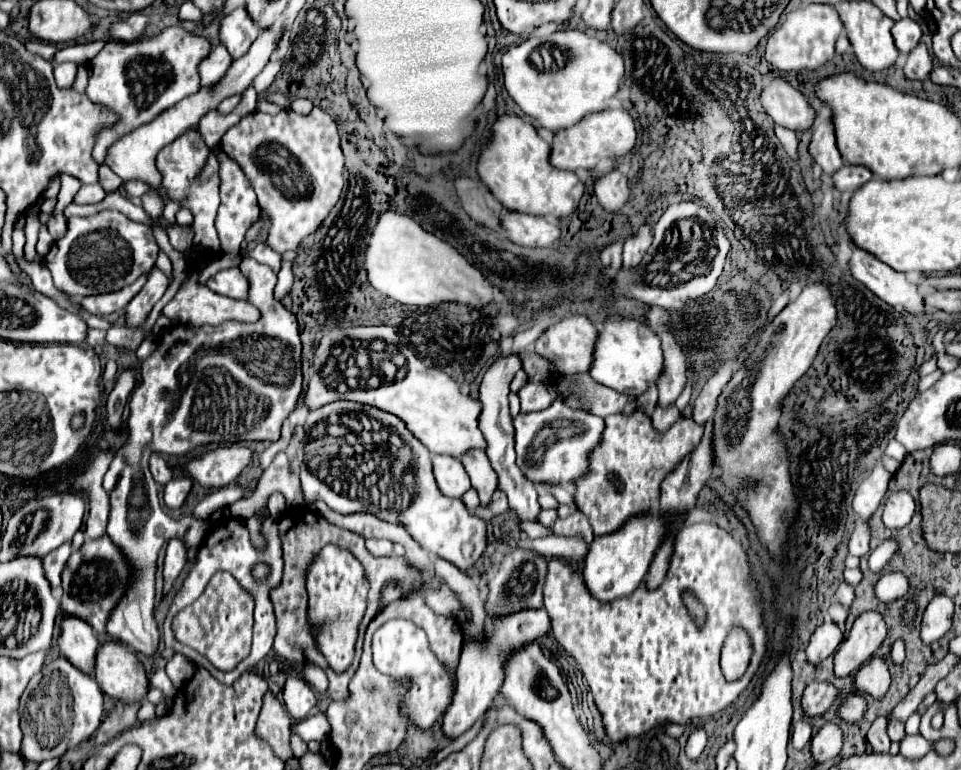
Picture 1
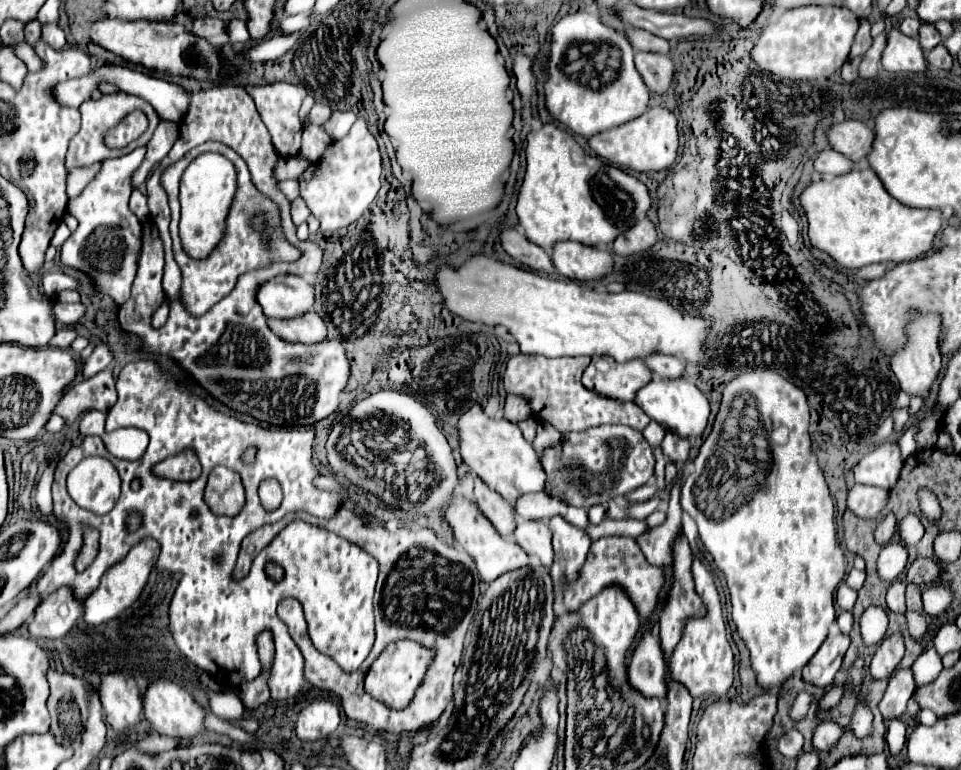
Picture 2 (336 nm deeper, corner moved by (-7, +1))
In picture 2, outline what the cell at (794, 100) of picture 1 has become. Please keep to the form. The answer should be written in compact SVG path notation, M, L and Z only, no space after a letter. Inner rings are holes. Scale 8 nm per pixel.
M859 120L833 122L825 134L829 146L853 162L861 162L871 150L873 130Z

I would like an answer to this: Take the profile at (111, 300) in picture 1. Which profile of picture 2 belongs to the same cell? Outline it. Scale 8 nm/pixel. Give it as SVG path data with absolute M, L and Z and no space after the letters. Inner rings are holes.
M77 302L77 304L53 304L53 312L55 312L55 318L61 324L75 324L75 322L79 322L83 318L87 308L85 308L83 302Z

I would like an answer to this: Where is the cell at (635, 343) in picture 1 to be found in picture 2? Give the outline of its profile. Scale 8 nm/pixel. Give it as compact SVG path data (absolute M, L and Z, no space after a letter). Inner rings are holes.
M687 376L653 380L647 386L643 386L641 390L637 390L635 402L637 402L637 406L643 408L643 412L651 420L659 422L665 430L677 432L679 436L699 436L705 430L705 426L707 426L709 402L701 394L701 390L693 382L689 382Z

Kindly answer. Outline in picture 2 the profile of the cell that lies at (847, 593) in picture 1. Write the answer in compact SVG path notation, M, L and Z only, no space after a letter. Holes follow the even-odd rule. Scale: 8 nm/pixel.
M841 582L837 586L837 604L839 604L839 608L841 610L851 610L855 600L857 600L857 590L853 590L845 582Z

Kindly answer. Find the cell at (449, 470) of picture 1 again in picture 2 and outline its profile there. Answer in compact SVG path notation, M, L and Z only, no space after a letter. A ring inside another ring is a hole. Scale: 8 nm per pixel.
M475 478L473 496L475 496L479 510L491 520L491 524L497 528L497 532L505 538L511 538L513 526L515 526L513 504L507 504L497 492L489 490L489 486L485 486L485 482L481 482L479 478Z

